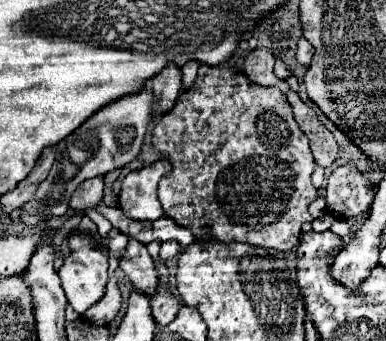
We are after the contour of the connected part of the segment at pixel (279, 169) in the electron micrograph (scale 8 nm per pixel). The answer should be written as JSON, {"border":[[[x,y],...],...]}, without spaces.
{"border":[[[200,66],[194,86],[188,92],[182,92],[174,110],[156,122],[152,130],[152,148],[172,166],[158,184],[158,200],[164,216],[172,218],[178,226],[190,228],[202,244],[206,240],[224,244],[246,242],[288,252],[300,242],[300,226],[314,220],[308,206],[318,198],[316,188],[310,182],[316,164],[308,140],[296,124],[286,96],[276,86],[251,82],[240,69]]]}

